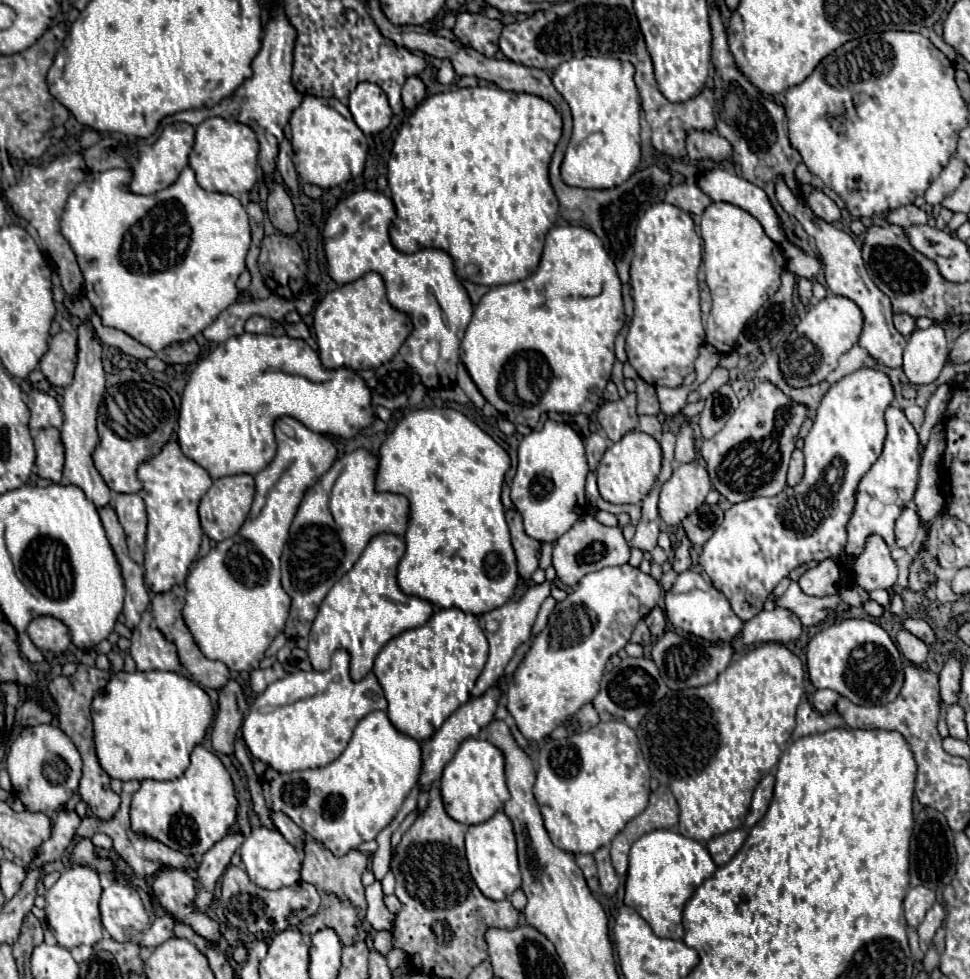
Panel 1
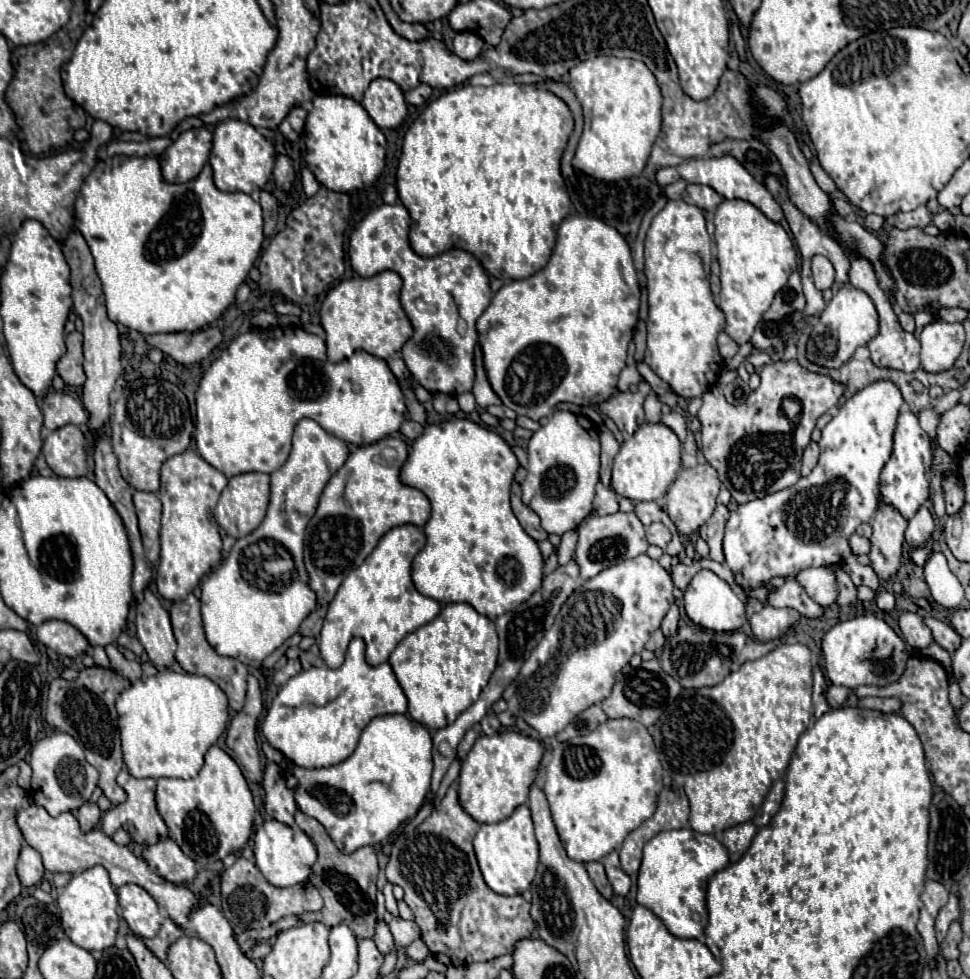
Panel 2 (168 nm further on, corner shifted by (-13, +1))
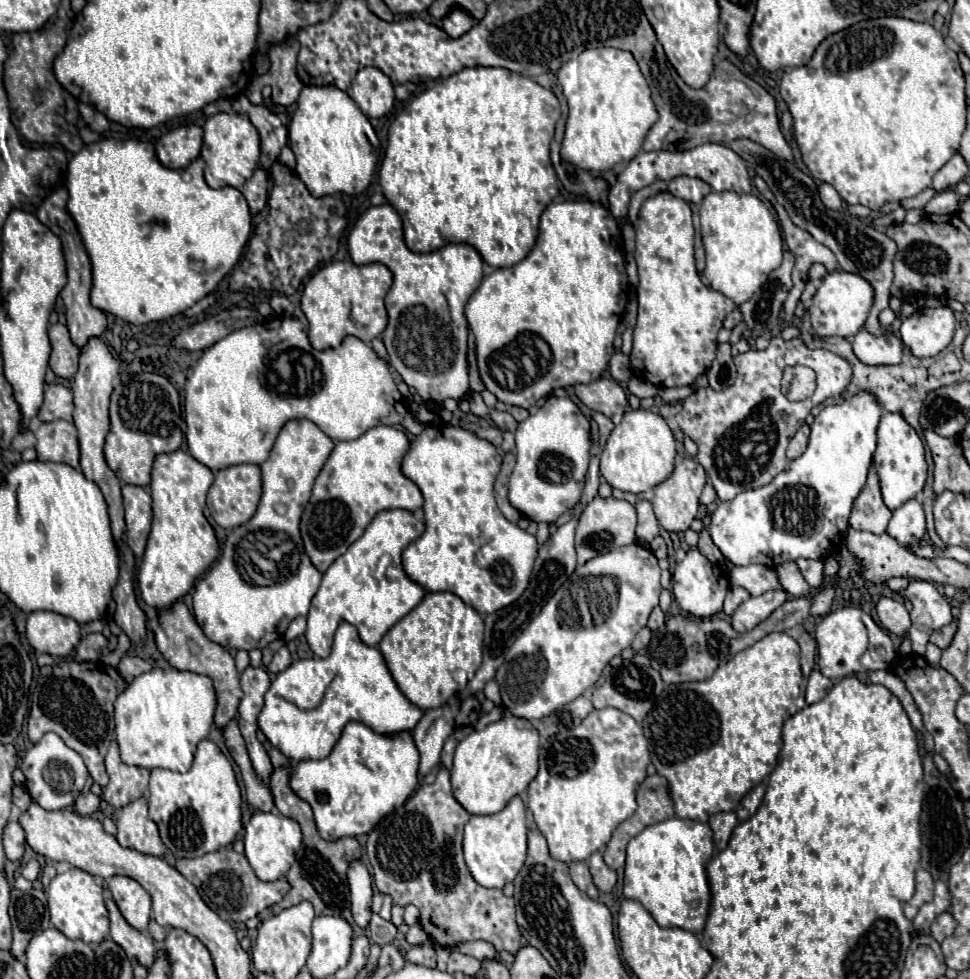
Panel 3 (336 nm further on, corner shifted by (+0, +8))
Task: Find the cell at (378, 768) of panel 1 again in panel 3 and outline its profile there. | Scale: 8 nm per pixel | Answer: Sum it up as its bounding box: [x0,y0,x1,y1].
[290,722,418,840]

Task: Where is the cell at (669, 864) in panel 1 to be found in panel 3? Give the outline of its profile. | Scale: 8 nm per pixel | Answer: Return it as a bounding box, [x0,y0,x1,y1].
[624,818,714,934]

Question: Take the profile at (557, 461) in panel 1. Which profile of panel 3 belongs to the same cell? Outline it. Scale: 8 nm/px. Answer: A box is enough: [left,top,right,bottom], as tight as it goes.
[510,398,590,522]

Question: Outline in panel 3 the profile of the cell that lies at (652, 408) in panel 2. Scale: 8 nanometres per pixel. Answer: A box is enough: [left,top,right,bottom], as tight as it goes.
[628,378,658,398]

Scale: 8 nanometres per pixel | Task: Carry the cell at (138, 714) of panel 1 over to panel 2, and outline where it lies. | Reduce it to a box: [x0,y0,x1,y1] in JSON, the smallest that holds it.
[117,671,229,779]

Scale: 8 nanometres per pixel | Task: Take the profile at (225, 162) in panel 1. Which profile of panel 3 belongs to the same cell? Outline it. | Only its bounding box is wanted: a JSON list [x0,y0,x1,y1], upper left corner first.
[202,112,260,188]

